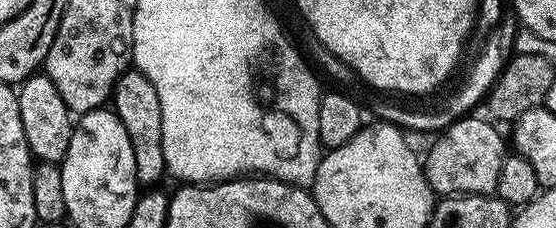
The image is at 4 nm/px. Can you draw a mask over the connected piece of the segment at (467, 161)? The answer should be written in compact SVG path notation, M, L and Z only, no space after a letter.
M468 115L452 121L432 143L427 157L425 153L427 181L436 194L491 195L498 190L503 158L508 156L509 149L503 146L503 137L494 129L495 125L490 120L482 121L475 116L479 115Z

